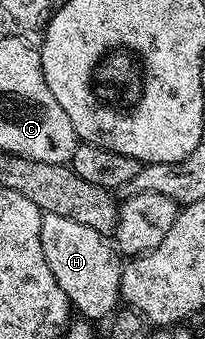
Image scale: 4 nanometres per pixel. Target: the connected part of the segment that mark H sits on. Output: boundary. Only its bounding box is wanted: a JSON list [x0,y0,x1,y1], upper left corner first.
[41,213,124,320]

